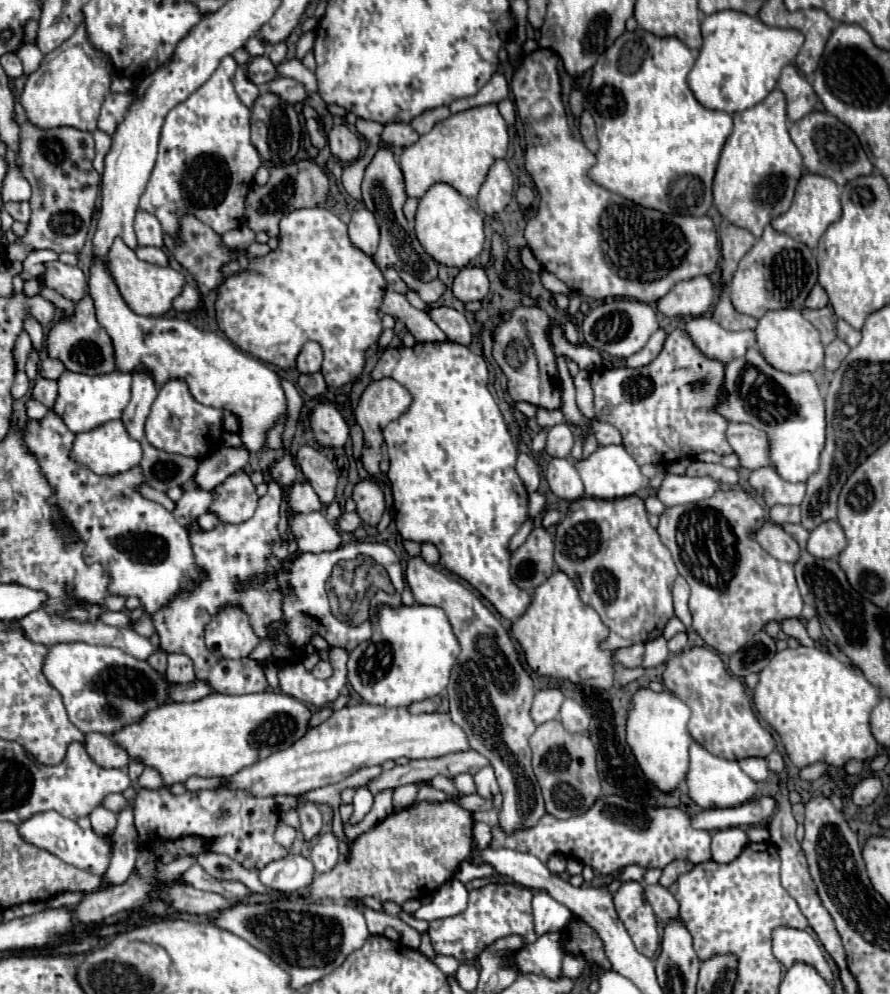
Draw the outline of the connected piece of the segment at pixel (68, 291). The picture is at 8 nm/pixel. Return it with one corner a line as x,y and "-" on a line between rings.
59,260
47,262
43,272
43,284
57,290
63,298
77,302
87,292
87,280
77,266
63,264

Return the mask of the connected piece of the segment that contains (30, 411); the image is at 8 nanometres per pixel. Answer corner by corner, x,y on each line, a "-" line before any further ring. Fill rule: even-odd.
29,400
27,402
27,418
29,420
39,420
39,418
45,418
47,416
47,408
35,400

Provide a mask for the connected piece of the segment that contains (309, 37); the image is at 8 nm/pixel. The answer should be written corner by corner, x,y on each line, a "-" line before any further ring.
307,32
307,34
303,34
301,38
299,38
299,42
297,42
297,60
303,60
303,56
307,54
307,50
313,46
313,42
315,42
315,34
313,32

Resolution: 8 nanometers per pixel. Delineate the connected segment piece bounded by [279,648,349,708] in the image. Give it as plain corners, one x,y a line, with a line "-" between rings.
331,648
329,658
331,658
331,664
335,666
335,672
327,680
315,680
313,674
305,672
305,668
301,668
301,664
285,666
279,672
279,688
285,694
289,694
305,704
323,708
323,706
335,702
347,684
347,668
345,668
347,656
349,654
345,650

